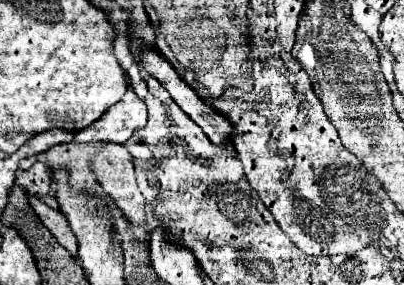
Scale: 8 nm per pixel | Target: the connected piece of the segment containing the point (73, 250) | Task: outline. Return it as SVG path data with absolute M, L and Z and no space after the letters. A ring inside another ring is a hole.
M28 195L28 201L30 201L30 205L34 207L34 211L36 211L36 215L40 217L40 221L42 221L42 223L50 229L50 233L58 239L58 243L64 245L64 247L70 251L72 257L76 257L76 255L78 255L78 245L76 245L74 233L70 231L70 227L68 227L68 223L66 223L66 217L64 217L60 211L56 211L56 209L48 207L46 203L42 203L42 201L40 201L38 197L34 197L34 195Z

